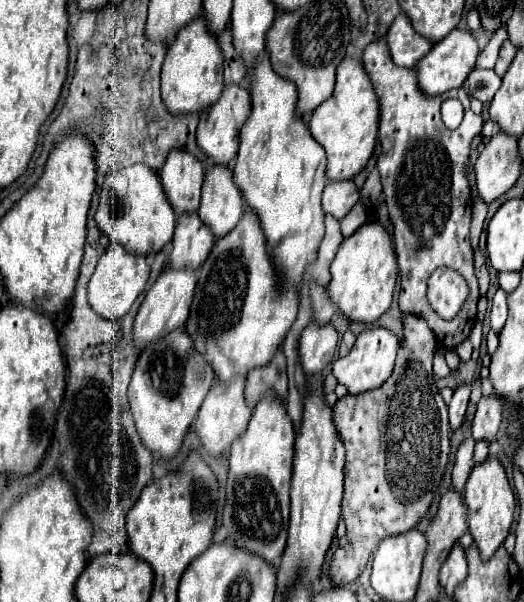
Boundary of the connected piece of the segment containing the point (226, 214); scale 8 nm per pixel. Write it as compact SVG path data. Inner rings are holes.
M215 164L211 170L207 170L203 180L203 196L197 212L199 218L219 238L239 222L243 212L243 196L239 196L239 188L235 188L231 170L219 168L219 164Z

